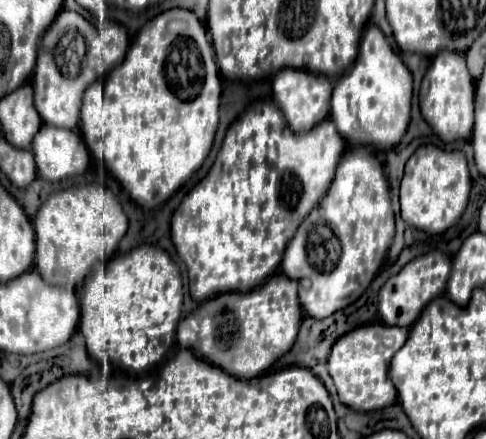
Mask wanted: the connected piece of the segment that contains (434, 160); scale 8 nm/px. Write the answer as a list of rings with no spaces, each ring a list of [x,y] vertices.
[[[422,145],[414,151],[404,167],[400,183],[400,205],[402,219],[412,227],[426,233],[444,233],[464,213],[470,195],[470,173],[462,151],[444,151],[436,145]]]

